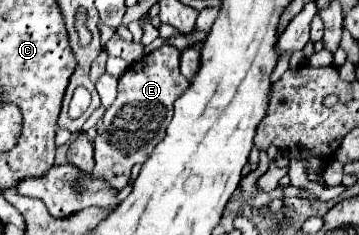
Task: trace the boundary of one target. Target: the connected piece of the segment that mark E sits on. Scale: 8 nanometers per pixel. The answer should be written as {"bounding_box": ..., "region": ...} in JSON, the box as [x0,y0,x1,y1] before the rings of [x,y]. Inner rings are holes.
{"bounding_box":[93,45,189,191],"region":[[[163,45],[139,61],[139,67],[129,67],[119,79],[119,95],[95,125],[95,169],[93,177],[107,181],[121,191],[129,183],[135,163],[145,163],[155,145],[165,137],[167,125],[173,119],[173,103],[185,93],[189,81],[179,71],[181,51],[173,45]]]}

